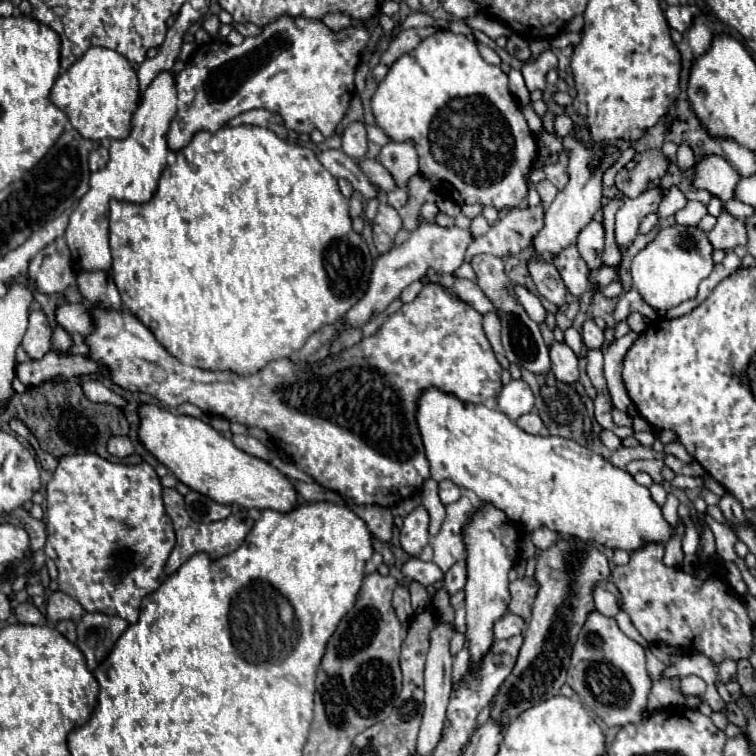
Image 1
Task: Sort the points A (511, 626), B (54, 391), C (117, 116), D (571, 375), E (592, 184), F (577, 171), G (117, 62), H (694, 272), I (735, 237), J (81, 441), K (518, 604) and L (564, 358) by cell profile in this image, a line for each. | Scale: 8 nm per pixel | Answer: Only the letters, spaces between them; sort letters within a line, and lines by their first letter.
A
B J
C G
D L
E F
H
I
K

